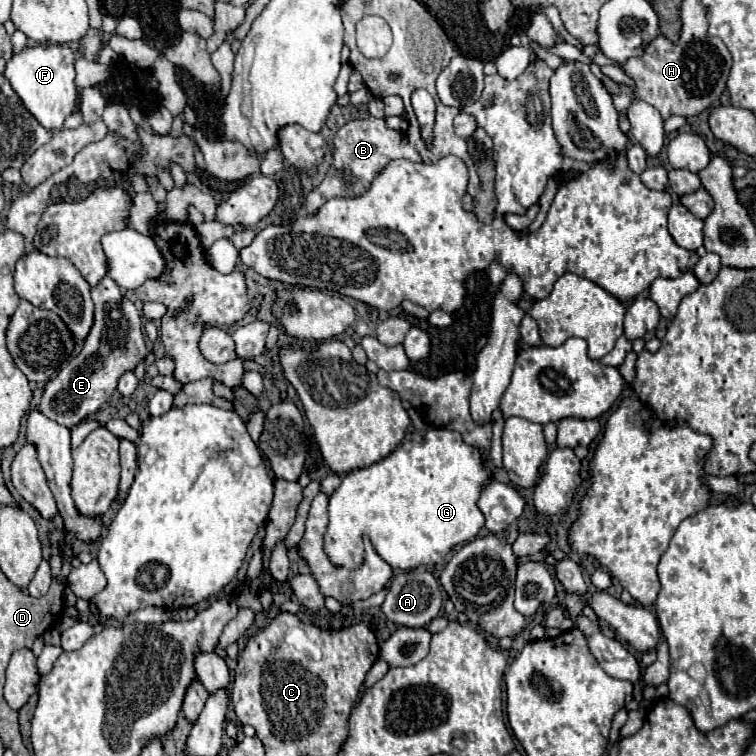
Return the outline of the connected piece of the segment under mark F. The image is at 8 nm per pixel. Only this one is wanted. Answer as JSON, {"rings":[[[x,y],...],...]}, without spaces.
{"rings":[[[37,43],[15,53],[5,65],[5,77],[9,79],[15,93],[21,97],[23,105],[35,115],[35,119],[47,127],[57,129],[63,125],[65,117],[71,115],[77,101],[75,87],[75,61],[79,53],[69,45],[47,45]]]}

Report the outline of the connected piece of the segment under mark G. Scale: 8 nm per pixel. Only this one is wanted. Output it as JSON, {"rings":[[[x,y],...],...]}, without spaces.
{"rings":[[[429,429],[419,441],[403,441],[393,453],[371,467],[349,471],[329,497],[329,525],[325,535],[327,557],[335,565],[357,567],[363,559],[363,535],[369,535],[375,551],[393,569],[409,571],[441,563],[453,547],[471,541],[485,525],[477,499],[489,481],[493,481],[493,471],[483,461],[483,449],[467,445],[457,431]]]}

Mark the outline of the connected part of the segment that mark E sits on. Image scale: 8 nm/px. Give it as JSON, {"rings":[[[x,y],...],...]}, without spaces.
{"rings":[[[103,277],[95,287],[91,287],[91,297],[95,303],[93,327],[83,341],[81,351],[73,359],[65,361],[59,373],[47,381],[39,403],[39,411],[67,429],[81,423],[87,415],[93,415],[117,389],[119,377],[127,371],[135,371],[139,361],[145,361],[149,353],[141,331],[139,311],[113,279]]]}

